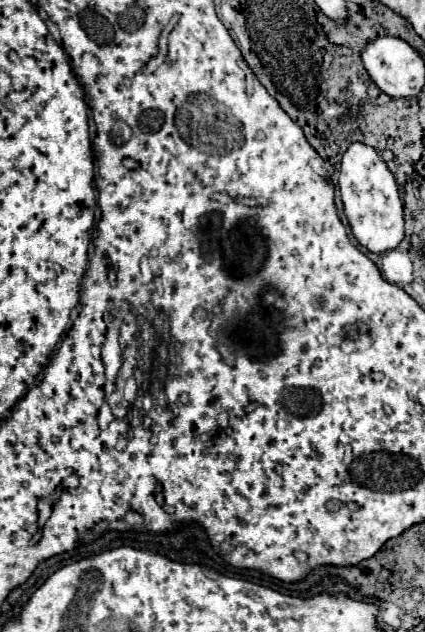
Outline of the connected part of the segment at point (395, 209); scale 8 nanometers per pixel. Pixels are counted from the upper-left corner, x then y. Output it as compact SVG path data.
M359 141L347 147L347 151L341 157L339 189L351 231L363 247L367 247L373 253L383 253L395 249L401 243L401 239L405 237L405 229L399 189L393 173L373 147Z

